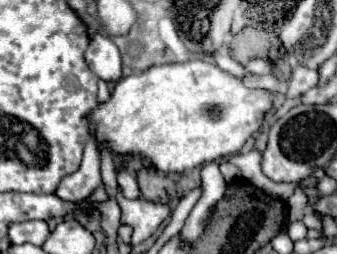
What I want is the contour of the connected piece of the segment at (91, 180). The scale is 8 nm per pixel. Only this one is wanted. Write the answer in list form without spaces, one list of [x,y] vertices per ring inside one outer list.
[[[95,134],[89,136],[89,142],[85,144],[83,150],[83,162],[79,170],[71,176],[65,176],[59,182],[59,188],[55,188],[55,196],[61,200],[71,200],[71,202],[83,202],[97,186],[101,184],[99,176],[99,142]]]

